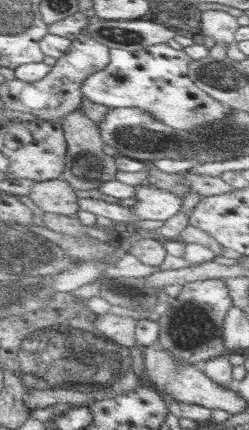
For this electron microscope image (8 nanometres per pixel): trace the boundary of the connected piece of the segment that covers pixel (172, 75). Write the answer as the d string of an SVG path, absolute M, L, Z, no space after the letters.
M166 43L154 45L147 49L109 49L110 62L104 70L91 74L81 86L82 99L97 105L105 106L107 109L129 108L145 112L153 121L172 129L175 134L189 134L200 121L221 121L232 110L222 106L219 102L212 100L205 92L198 90L195 85L197 70L195 61L191 61L182 50L173 50Z

